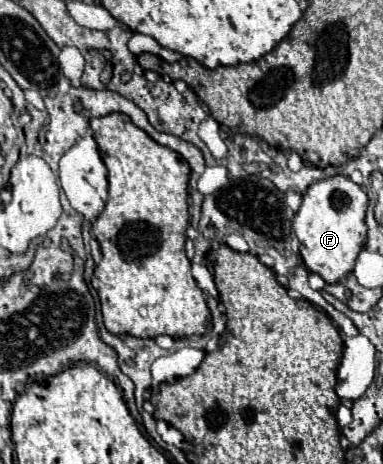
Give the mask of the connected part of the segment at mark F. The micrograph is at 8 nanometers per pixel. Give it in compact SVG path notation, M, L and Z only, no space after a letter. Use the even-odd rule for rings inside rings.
M333 175L329 179L311 183L305 191L303 205L293 221L293 231L299 239L299 255L303 257L305 265L321 275L327 283L337 283L341 277L353 271L353 263L367 237L367 205L367 193L361 189L361 185L355 185L345 175Z

